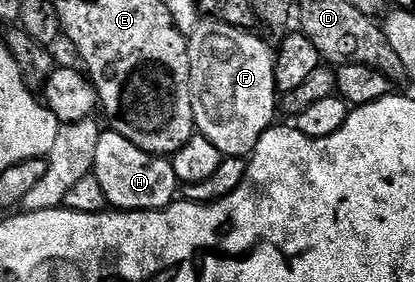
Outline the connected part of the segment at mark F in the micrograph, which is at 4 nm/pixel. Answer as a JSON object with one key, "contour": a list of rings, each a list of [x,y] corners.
{"contour":[[[211,17],[199,21],[195,30],[188,35],[188,81],[194,96],[194,125],[197,133],[212,140],[212,144],[216,144],[216,148],[220,148],[222,155],[228,158],[246,158],[253,154],[263,132],[275,125],[274,110],[276,114],[280,106],[280,91],[274,83],[275,51],[269,46],[269,41],[261,42],[256,35],[257,33],[247,32],[239,26],[229,26]]]}

